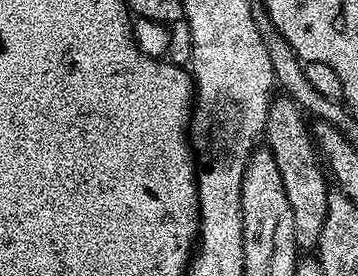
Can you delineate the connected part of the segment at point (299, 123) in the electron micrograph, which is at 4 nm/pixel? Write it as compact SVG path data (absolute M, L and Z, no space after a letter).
M278 97L270 102L268 108L264 142L276 160L280 180L284 180L284 196L288 196L288 204L292 208L294 235L298 245L302 248L314 248L318 245L320 228L324 228L324 216L328 208L328 180L320 165L320 155L308 122L306 126L307 115L293 99Z

